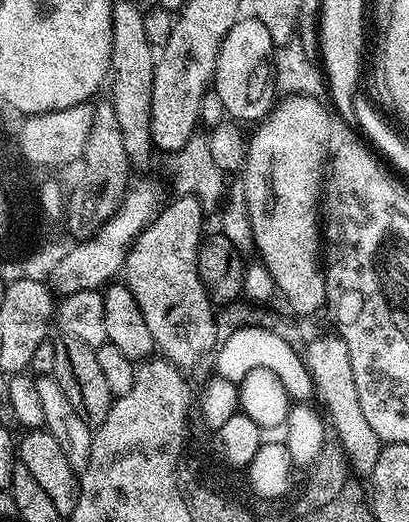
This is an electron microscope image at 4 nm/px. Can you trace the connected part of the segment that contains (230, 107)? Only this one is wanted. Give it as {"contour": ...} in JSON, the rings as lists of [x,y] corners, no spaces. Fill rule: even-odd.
{"contour":[[[242,16],[227,32],[219,48],[219,60],[215,60],[215,72],[211,90],[223,100],[223,108],[230,119],[238,123],[260,123],[275,105],[273,80],[273,55],[275,47],[267,28],[252,16]]]}

